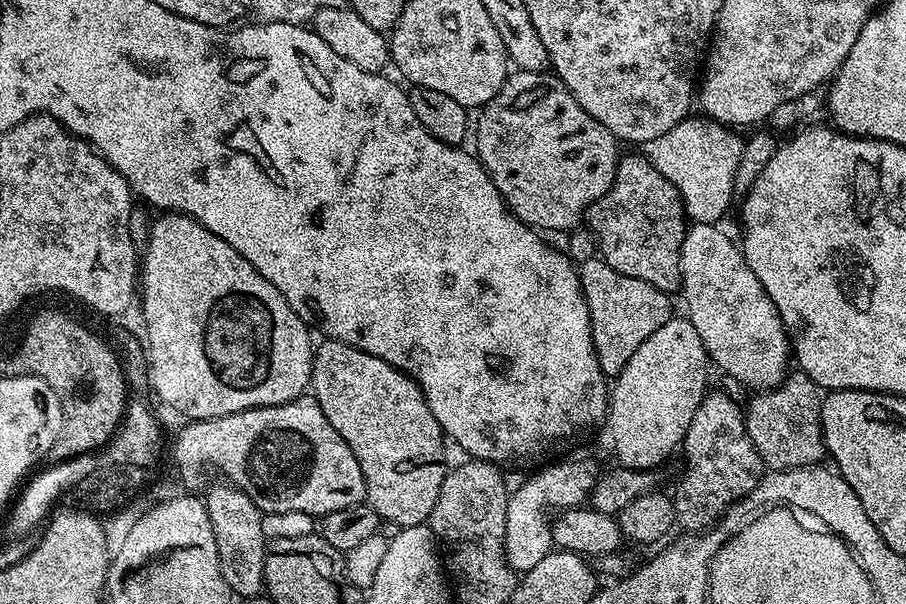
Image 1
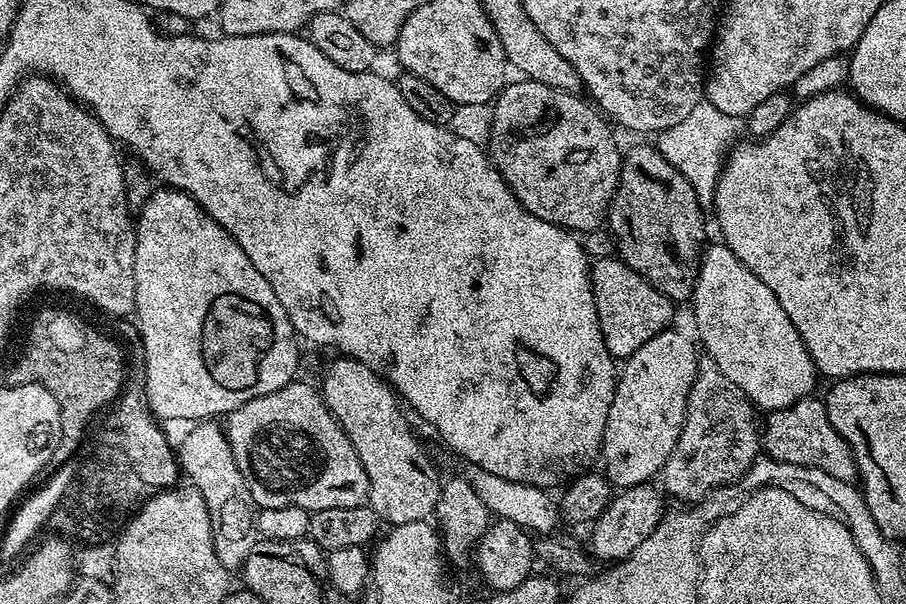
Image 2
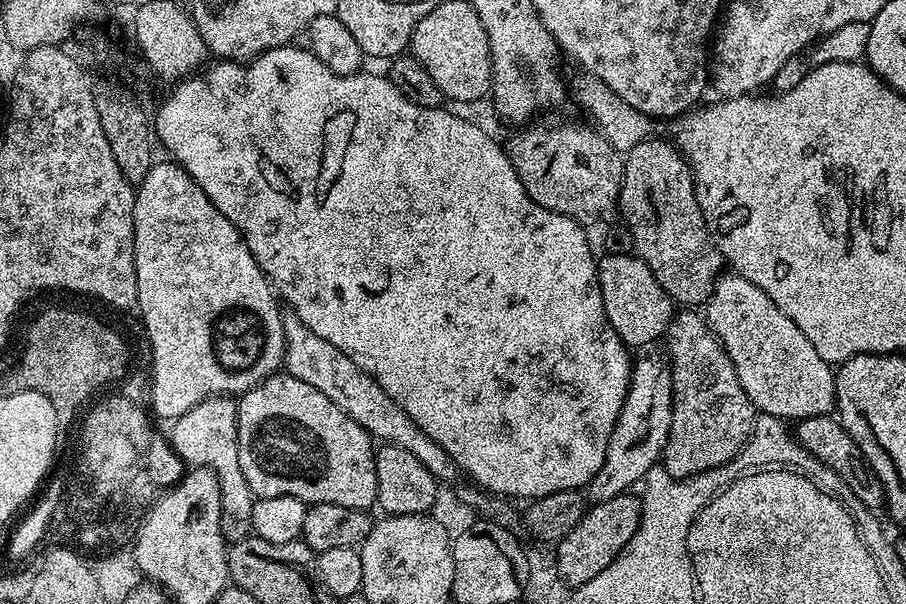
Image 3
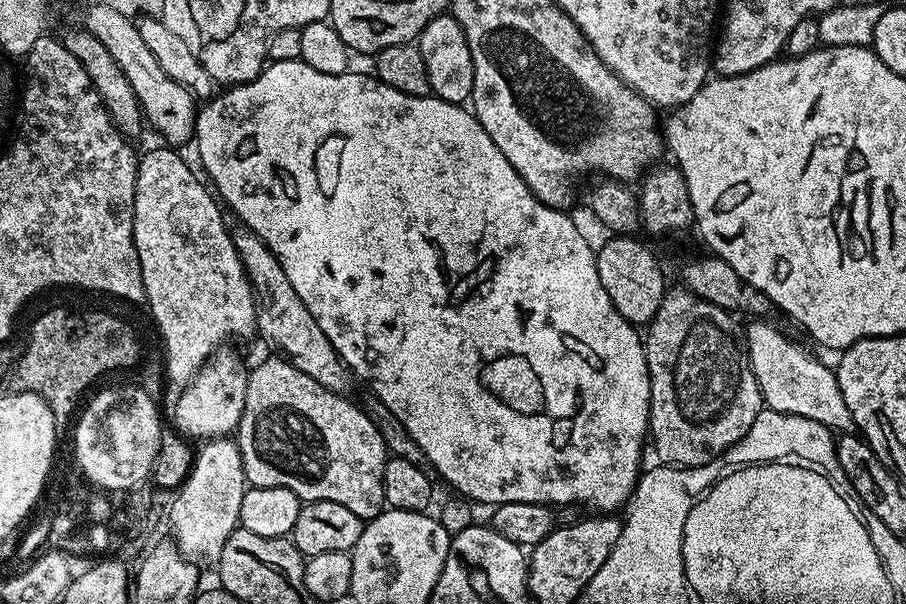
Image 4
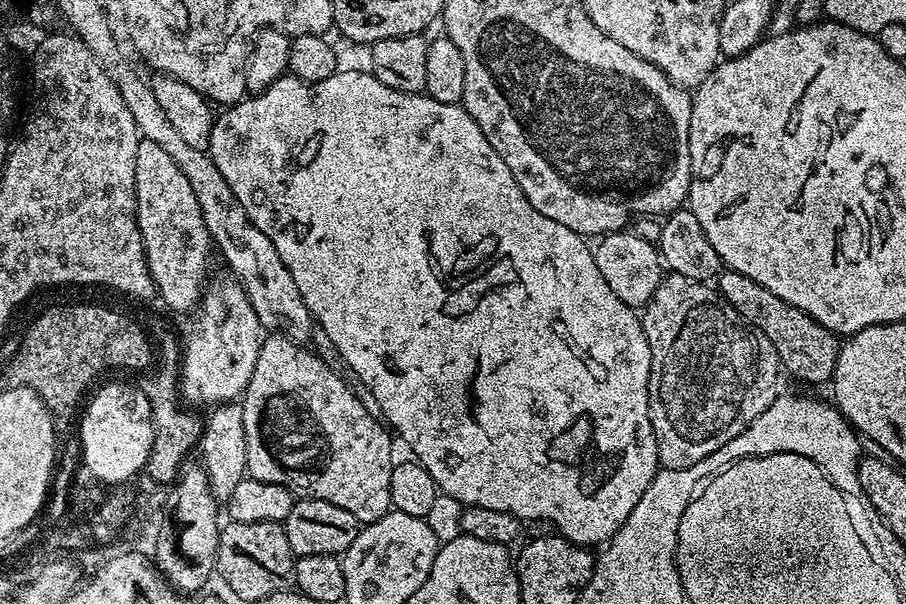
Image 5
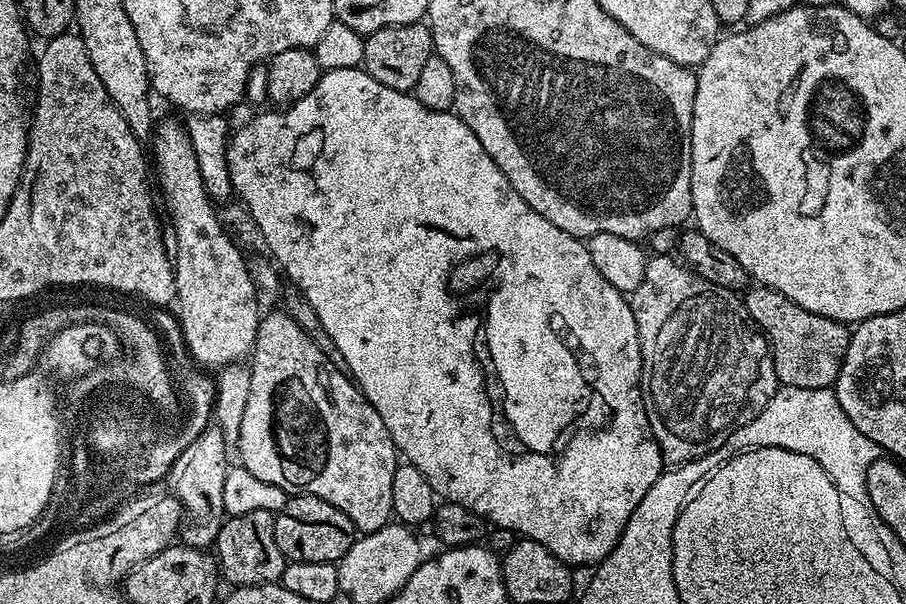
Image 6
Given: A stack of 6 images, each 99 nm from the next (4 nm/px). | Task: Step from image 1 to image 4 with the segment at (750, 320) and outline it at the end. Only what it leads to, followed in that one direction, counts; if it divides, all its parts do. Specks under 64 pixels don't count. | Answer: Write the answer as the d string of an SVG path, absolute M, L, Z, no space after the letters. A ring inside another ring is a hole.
M754 320L750 323L752 324L746 332L746 338L744 337L746 355L765 405L779 413L798 414L799 417L822 422L835 433L855 435L858 429L849 406L842 397L835 371L776 327L766 324L767 321Z

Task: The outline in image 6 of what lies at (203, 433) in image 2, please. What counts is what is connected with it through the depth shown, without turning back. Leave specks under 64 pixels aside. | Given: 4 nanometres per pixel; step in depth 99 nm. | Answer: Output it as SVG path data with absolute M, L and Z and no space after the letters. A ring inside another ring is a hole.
M164 120L155 125L154 135L150 141L150 156L154 161L154 176L160 179L160 188L164 191L164 204L168 207L168 212L172 215L172 228L176 231L176 248L174 244L174 267L176 269L176 299L175 303L180 304L180 325L178 325L179 331L182 333L186 343L188 343L188 349L192 351L192 356L196 359L197 364L203 366L208 370L219 370L224 367L225 364L234 364L243 361L245 357L249 355L256 341L256 335L258 334L258 326L260 325L260 318L262 315L262 309L256 305L256 292L258 293L258 284L252 276L248 273L248 264L244 261L244 256L240 253L240 248L234 241L228 237L226 229L220 225L220 220L216 217L217 208L214 202L208 196L206 186L202 182L202 170L198 170L198 158L194 154L194 146L190 142L190 134L187 127L183 123L180 124L176 120Z

